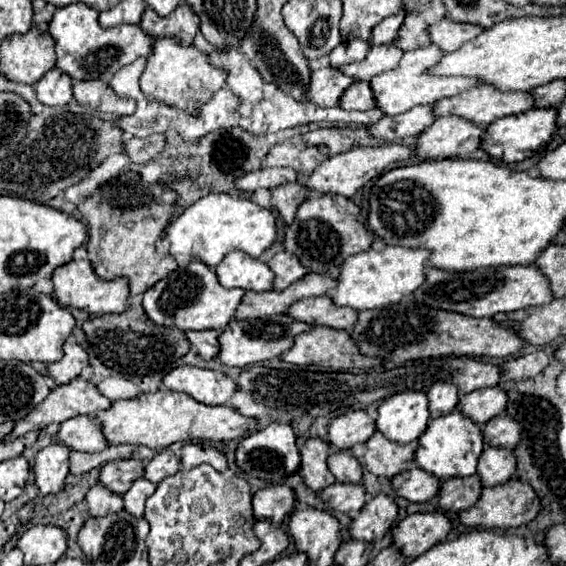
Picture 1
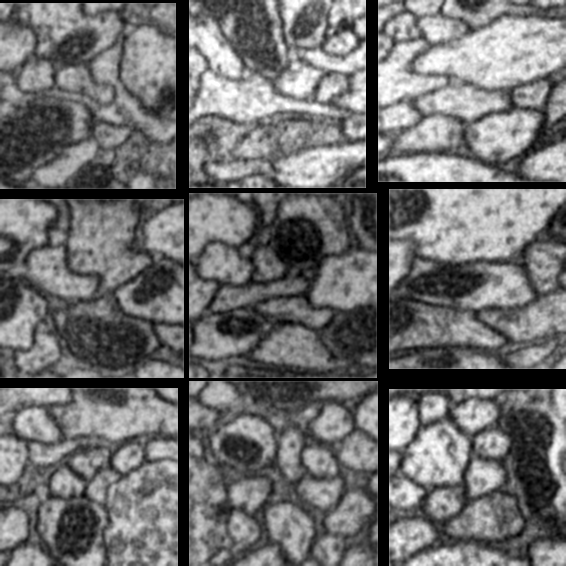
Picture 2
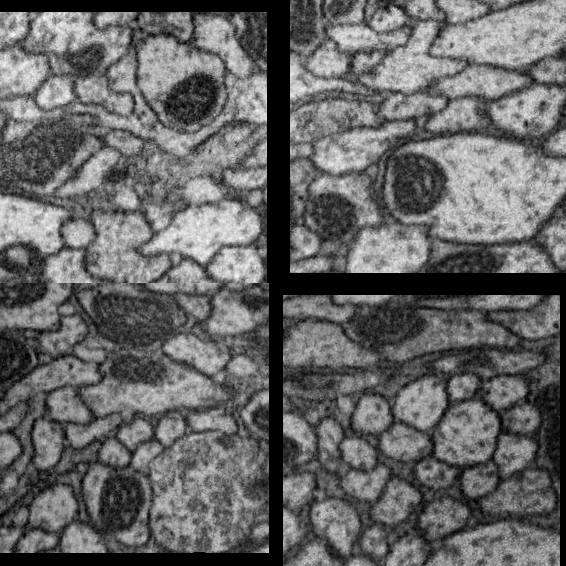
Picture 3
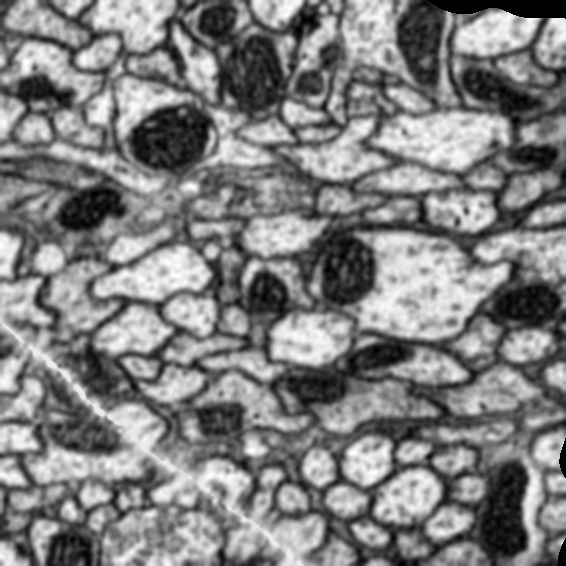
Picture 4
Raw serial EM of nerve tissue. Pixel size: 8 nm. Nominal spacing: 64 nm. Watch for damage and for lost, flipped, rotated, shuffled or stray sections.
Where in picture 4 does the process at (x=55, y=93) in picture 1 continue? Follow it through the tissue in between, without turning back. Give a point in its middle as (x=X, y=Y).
(x=36, y=129)

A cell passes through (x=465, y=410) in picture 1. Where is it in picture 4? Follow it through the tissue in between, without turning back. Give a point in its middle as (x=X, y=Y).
(x=451, y=461)

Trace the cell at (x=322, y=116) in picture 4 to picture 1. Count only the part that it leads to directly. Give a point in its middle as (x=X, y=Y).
(x=385, y=58)

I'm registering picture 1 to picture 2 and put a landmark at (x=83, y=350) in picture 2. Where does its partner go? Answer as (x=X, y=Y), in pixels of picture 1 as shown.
(x=108, y=362)

